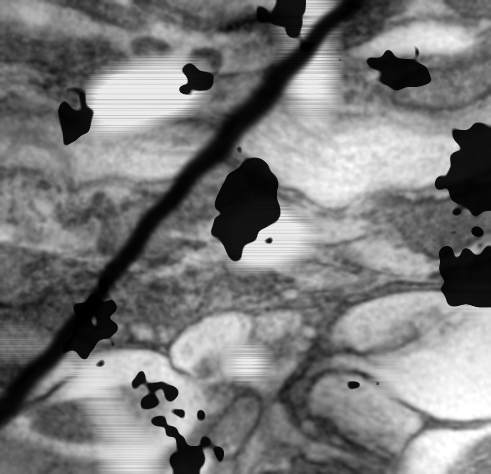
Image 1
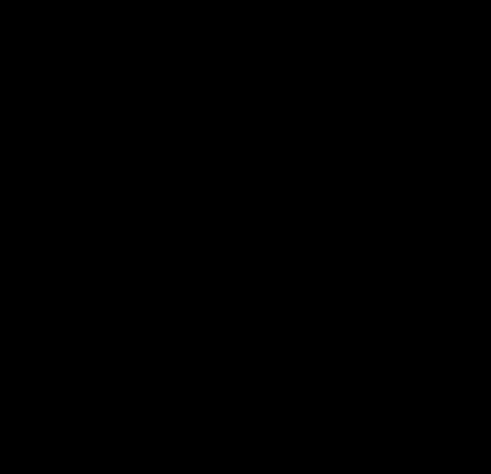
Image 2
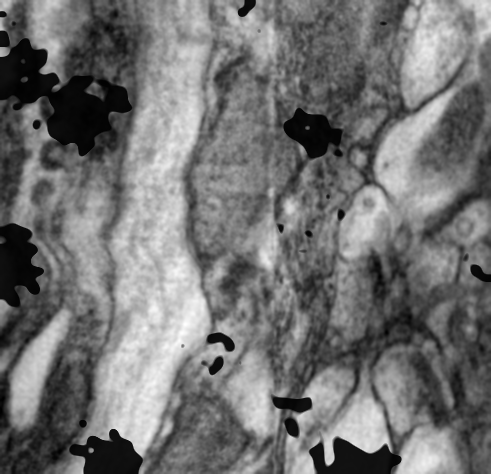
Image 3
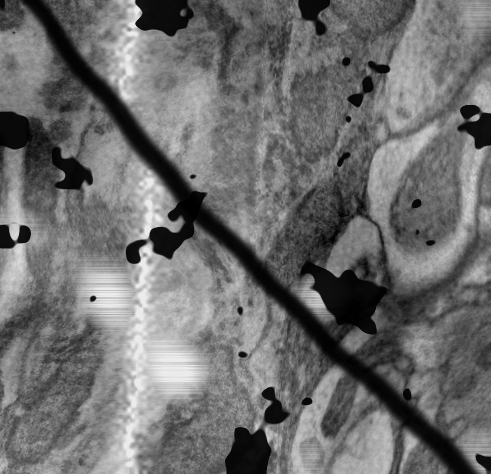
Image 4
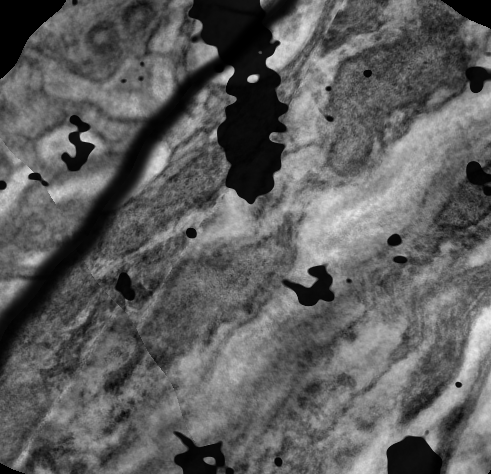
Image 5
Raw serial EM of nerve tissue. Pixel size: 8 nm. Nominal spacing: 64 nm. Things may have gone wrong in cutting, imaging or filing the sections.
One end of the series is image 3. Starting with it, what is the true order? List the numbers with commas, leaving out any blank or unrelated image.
3, 1, 5, 4

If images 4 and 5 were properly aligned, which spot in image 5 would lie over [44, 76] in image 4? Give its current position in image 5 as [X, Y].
[359, 466]

